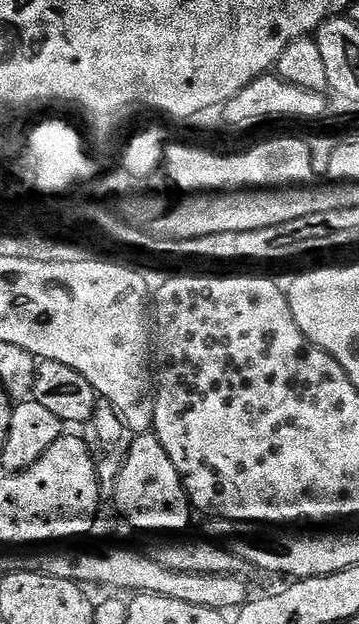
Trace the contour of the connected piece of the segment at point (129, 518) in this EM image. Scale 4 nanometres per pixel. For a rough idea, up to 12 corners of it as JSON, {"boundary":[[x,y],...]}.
{"boundary":[[152,431],[135,436],[112,500],[135,531],[190,525],[182,480]]}

